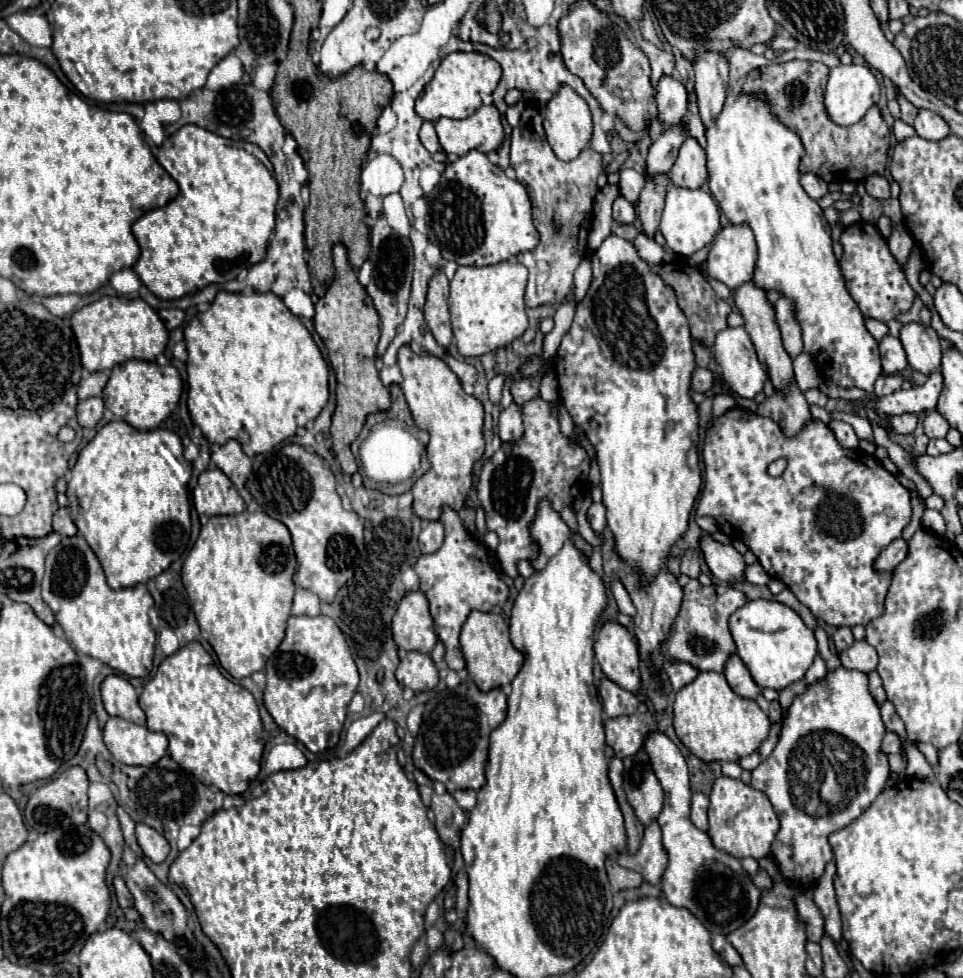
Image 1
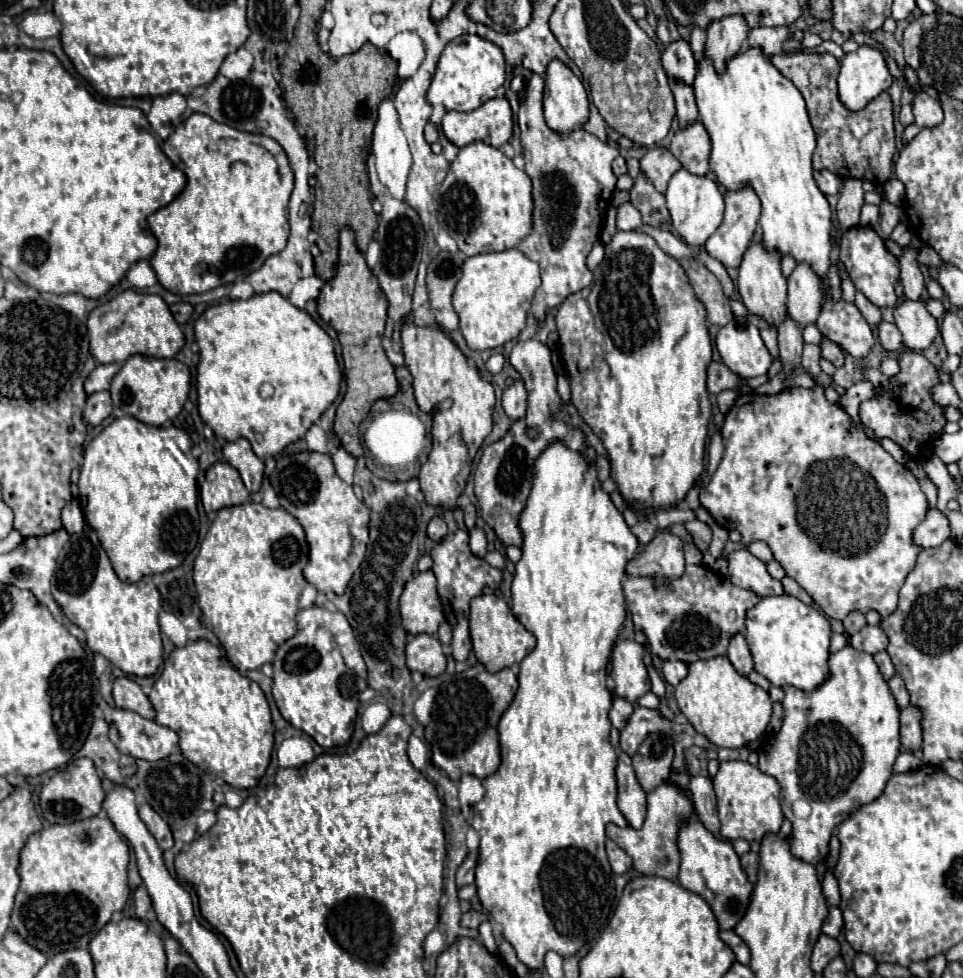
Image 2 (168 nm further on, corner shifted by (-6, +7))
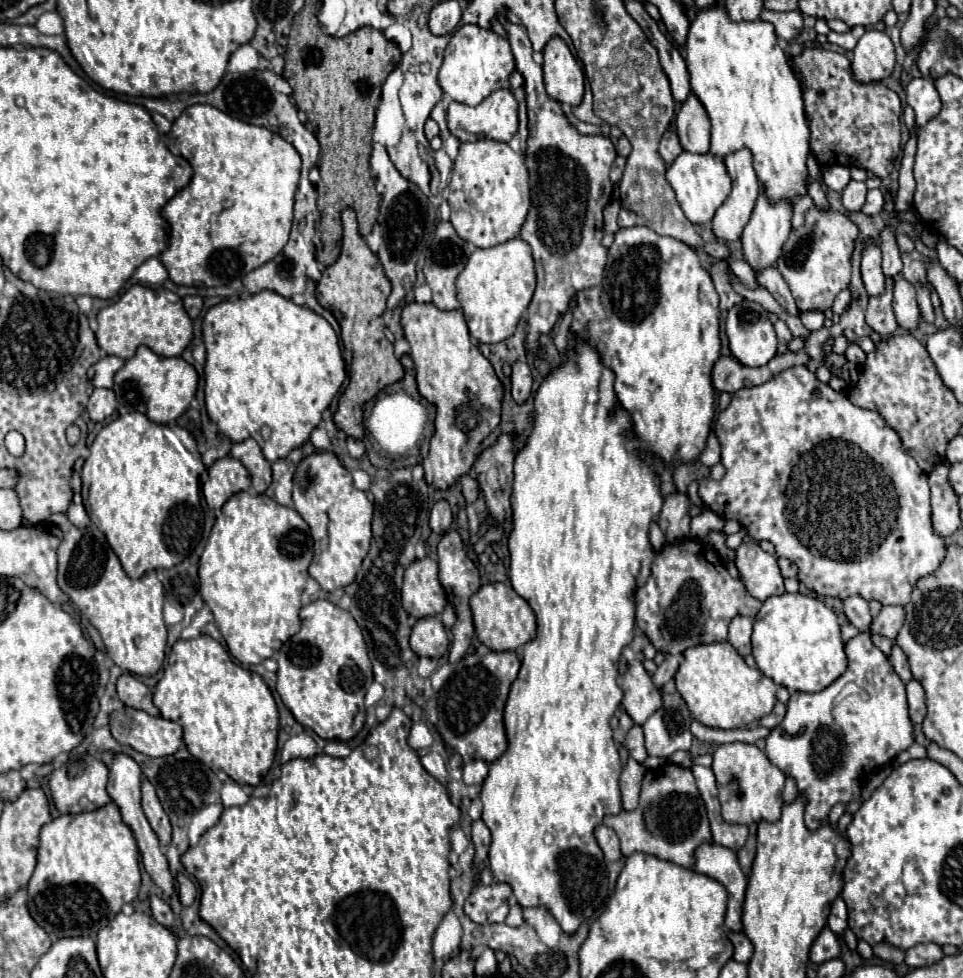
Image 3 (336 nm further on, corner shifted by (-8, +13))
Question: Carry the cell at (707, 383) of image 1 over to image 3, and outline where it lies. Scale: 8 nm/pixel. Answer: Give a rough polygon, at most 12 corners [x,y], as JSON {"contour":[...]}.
{"contour":[[733,356],[713,366],[713,386],[737,392],[771,380],[767,366],[749,368]]}

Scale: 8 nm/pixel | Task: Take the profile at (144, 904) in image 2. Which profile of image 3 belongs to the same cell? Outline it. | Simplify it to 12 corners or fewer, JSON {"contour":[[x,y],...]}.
{"contour":[[157,894],[151,896],[151,912],[159,924],[175,928],[173,910]]}

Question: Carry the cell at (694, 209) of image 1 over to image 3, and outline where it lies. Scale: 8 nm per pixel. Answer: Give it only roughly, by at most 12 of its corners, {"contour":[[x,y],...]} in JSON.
{"contour":[[683,150],[667,170],[693,224],[731,192],[725,162]]}

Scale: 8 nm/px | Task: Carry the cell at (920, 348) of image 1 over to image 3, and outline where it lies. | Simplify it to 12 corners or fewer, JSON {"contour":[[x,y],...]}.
{"contour":[[895,280],[893,312],[897,324],[913,330],[921,322],[915,288]]}

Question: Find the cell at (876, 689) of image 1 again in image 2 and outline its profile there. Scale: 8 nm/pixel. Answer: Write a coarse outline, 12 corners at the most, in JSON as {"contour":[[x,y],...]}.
{"contour":[[887,652],[875,654],[879,672],[885,680],[895,674]]}

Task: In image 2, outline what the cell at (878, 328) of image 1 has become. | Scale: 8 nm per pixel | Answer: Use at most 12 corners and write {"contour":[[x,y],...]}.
{"contour":[[857,292],[855,306],[863,318],[877,328],[881,310],[873,306],[861,292]]}

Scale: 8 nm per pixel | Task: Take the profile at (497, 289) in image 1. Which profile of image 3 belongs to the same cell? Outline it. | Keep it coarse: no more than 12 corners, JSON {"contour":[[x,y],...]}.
{"contour":[[529,244],[477,248],[457,276],[469,334],[513,336],[535,292]]}

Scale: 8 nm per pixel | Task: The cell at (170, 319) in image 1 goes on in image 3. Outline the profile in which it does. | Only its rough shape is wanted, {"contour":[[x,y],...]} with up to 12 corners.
{"contour":[[185,296],[183,306],[191,318],[197,318],[203,308],[201,296]]}

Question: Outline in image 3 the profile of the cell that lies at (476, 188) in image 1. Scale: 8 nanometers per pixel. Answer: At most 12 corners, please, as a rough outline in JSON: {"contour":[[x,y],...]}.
{"contour":[[461,144],[447,200],[477,248],[515,238],[529,172],[509,144]]}

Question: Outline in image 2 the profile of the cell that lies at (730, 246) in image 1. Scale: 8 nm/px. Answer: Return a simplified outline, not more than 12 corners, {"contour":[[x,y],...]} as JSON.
{"contour":[[753,190],[725,194],[725,218],[705,242],[709,256],[739,268],[761,204]]}

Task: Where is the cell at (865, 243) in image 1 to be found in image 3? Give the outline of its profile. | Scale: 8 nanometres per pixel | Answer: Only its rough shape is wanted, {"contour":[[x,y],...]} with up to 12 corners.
{"contour":[[881,248],[863,250],[861,278],[869,296],[885,292]]}

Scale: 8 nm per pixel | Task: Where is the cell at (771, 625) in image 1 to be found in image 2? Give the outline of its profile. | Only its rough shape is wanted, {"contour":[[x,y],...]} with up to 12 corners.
{"contour":[[789,594],[747,610],[755,670],[773,686],[827,678],[831,628]]}

